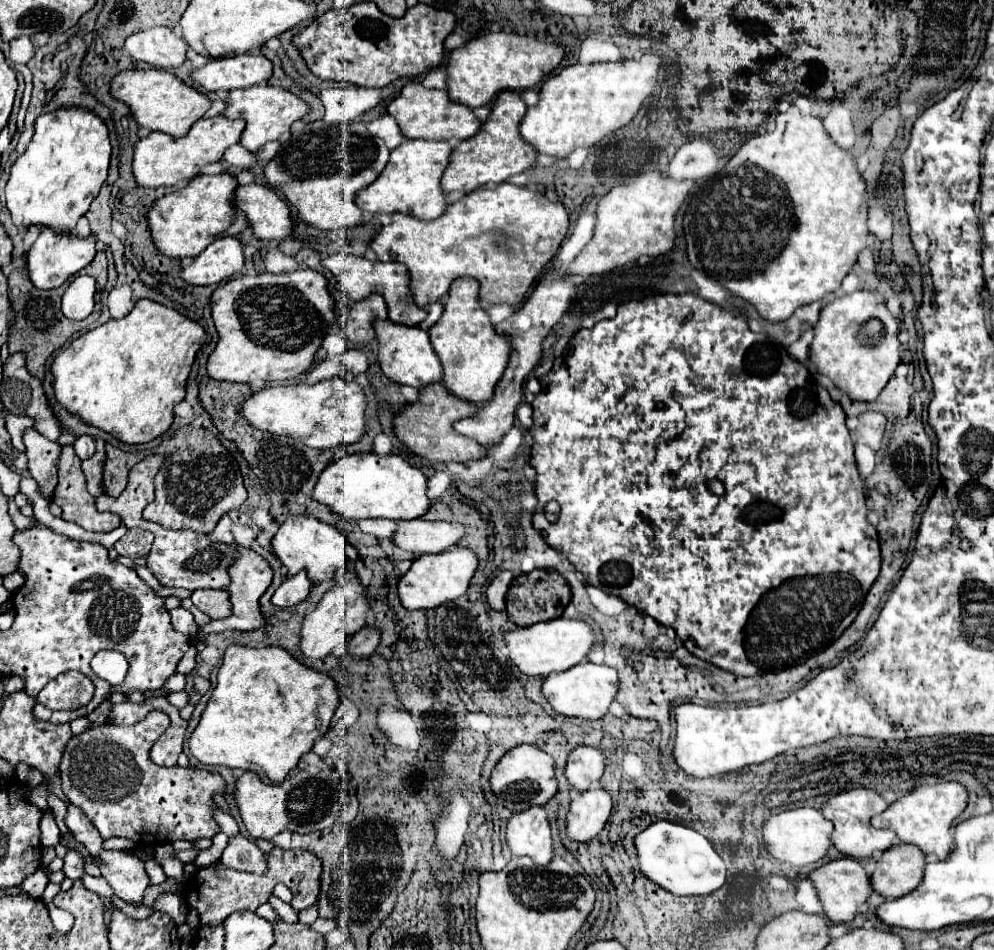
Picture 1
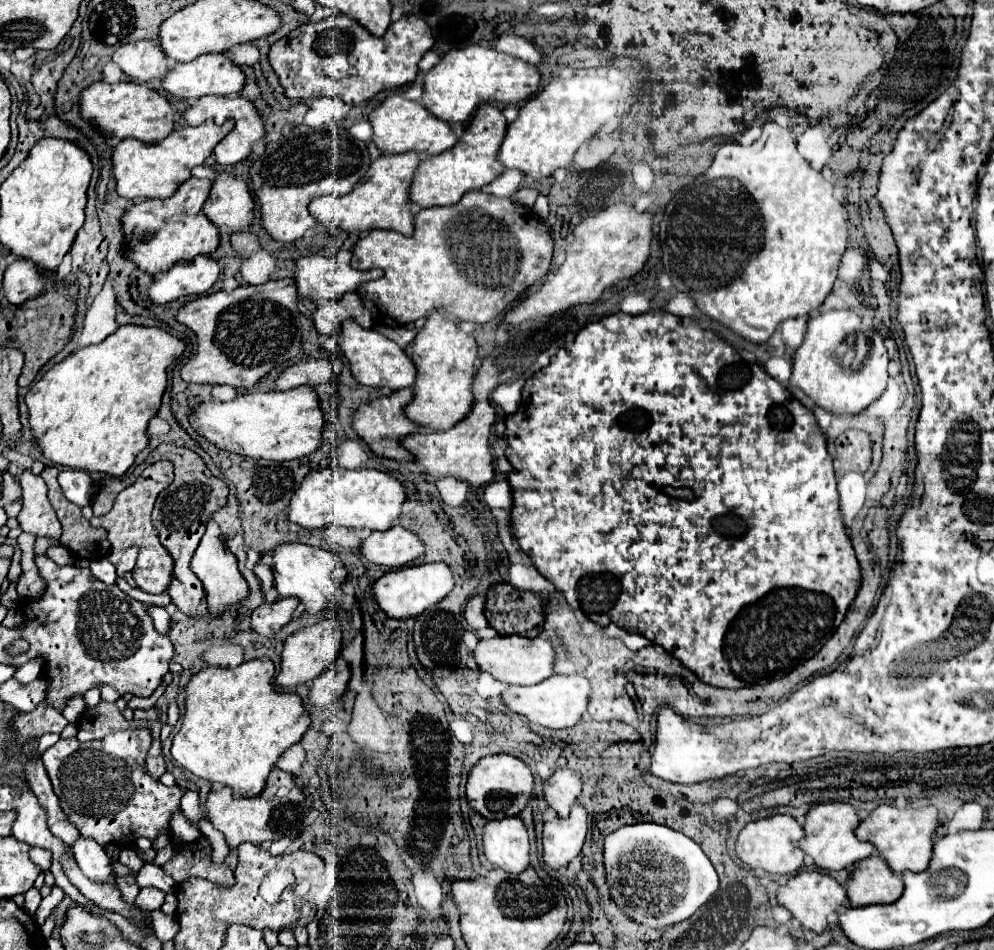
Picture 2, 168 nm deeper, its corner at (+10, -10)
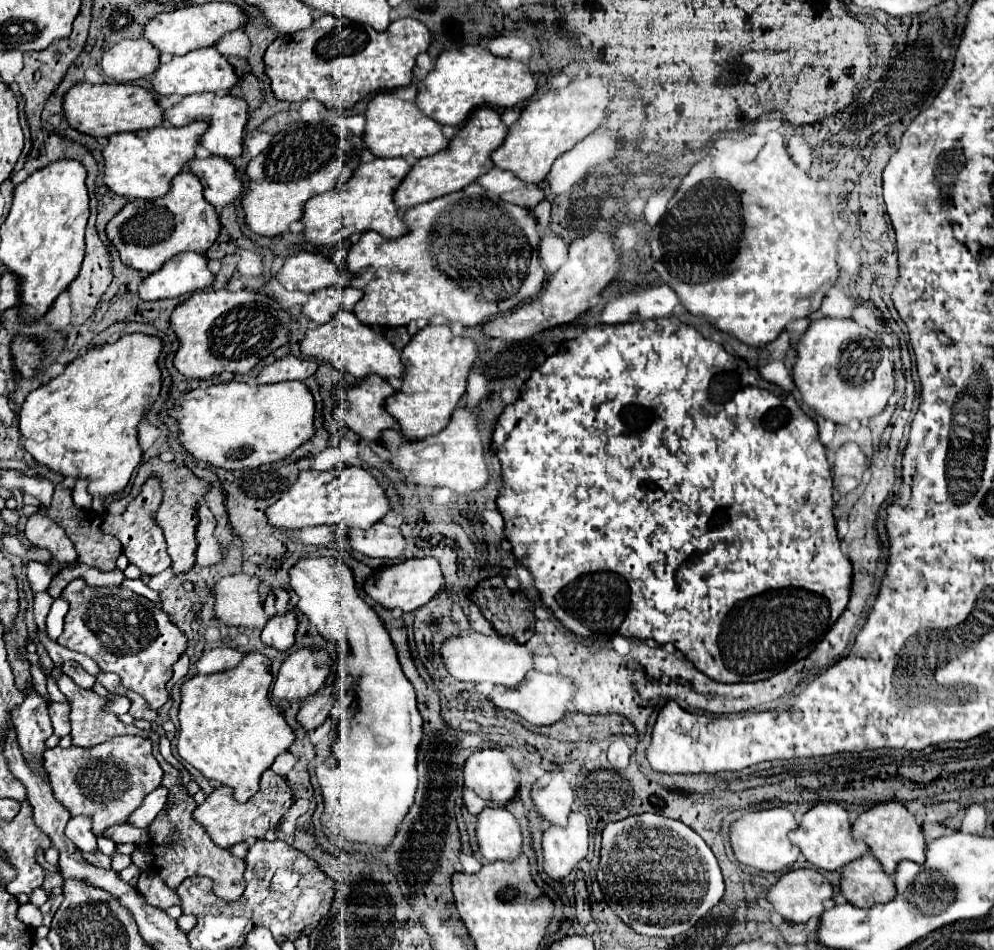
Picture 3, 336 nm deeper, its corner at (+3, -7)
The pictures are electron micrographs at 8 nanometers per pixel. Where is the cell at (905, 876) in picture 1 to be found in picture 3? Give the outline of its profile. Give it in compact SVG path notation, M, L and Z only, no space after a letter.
M863 855L845 865L839 887L851 905L863 909L887 903L895 895L891 877L885 875L883 867L879 867L879 861L873 855Z

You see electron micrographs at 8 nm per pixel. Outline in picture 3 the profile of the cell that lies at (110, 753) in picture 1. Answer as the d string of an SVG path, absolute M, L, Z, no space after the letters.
M113 737L109 743L103 743L93 749L81 749L81 747L53 747L43 753L43 765L49 775L49 783L55 791L55 797L63 801L63 805L69 809L71 815L87 815L93 823L93 833L101 835L103 829L111 825L121 825L127 821L129 813L133 813L143 799L161 785L163 769L159 767L157 759L151 755L151 741L143 737Z

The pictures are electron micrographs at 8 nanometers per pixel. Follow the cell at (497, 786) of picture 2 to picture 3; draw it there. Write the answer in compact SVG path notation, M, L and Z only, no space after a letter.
M499 749L475 751L463 765L463 803L471 815L479 815L485 807L505 807L517 793L519 771L509 761L509 755Z

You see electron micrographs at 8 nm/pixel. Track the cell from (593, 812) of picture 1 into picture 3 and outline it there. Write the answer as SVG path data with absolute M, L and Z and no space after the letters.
M579 811L569 815L567 827L551 825L543 833L543 871L555 881L565 879L587 855L587 837L587 817Z

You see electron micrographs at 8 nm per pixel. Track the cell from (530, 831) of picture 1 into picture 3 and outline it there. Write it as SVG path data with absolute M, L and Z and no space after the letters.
M483 809L477 815L477 843L487 861L515 859L521 855L519 823L507 809Z

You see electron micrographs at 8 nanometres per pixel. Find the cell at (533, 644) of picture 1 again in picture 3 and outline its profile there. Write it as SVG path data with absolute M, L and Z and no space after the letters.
M469 633L469 635L457 635L449 637L441 645L441 659L447 671L457 681L469 681L469 683L493 683L503 687L515 687L519 679L527 671L533 669L533 653L527 645L515 643L511 637L501 637L497 633L493 635L481 635L481 633Z

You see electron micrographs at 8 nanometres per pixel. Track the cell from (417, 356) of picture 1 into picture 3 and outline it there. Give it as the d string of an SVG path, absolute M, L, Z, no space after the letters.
M339 311L337 315L331 317L331 321L307 329L299 347L301 347L303 355L327 361L335 369L349 373L355 379L363 379L371 373L375 373L383 379L403 375L401 353L383 337L383 333L359 323L351 311Z

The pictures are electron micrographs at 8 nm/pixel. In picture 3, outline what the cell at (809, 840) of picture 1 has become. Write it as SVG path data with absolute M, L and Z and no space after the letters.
M783 807L745 813L731 825L731 831L729 831L729 841L731 841L737 861L747 867L753 867L759 871L771 871L771 873L791 867L801 853L799 847L795 847L787 837L787 833L793 831L795 825L797 825L797 821L795 821L793 813Z

